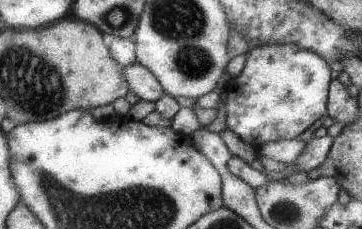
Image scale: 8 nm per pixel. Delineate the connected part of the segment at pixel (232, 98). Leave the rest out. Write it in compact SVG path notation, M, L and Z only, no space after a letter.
M265 44L251 49L245 57L243 70L231 79L230 84L224 89L226 128L237 134L244 143L258 151L264 143L291 140L303 134L323 115L328 115L333 72L331 66L317 52L301 48L299 44Z

